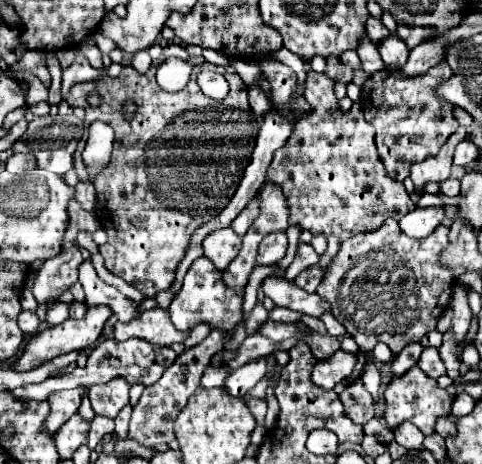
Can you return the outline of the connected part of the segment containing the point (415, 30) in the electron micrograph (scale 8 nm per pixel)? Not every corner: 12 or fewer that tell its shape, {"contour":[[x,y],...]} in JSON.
{"contour":[[399,27],[397,35],[413,49],[429,39],[421,27]]}

